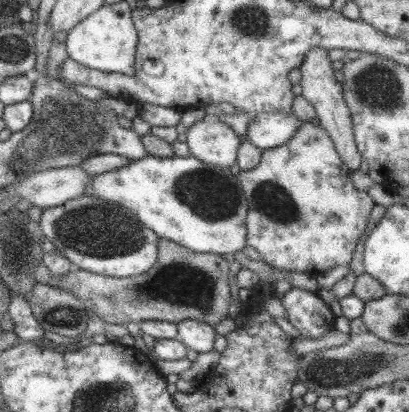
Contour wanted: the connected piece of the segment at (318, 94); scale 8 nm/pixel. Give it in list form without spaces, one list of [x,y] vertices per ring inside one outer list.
[[[312,47],[308,49],[299,66],[301,72],[301,79],[299,80],[301,95],[312,104],[317,116],[317,124],[327,132],[342,162],[347,166],[348,170],[353,171],[358,169],[362,158],[361,154],[357,152],[352,138],[352,115],[344,102],[341,84],[336,82],[334,75],[332,75],[333,70],[330,67],[330,62],[325,48]]]

